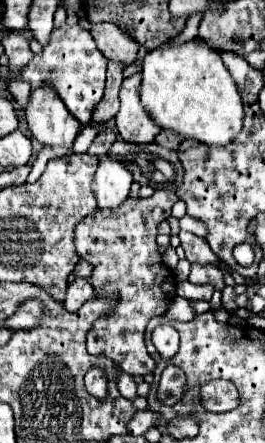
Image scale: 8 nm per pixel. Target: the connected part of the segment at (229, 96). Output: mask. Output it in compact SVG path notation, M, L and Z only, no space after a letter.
M200 40L186 42L184 46L162 46L146 54L142 68L142 86L140 86L140 102L148 110L148 116L162 128L180 134L184 140L194 138L206 146L224 148L228 146L238 132L242 130L242 100L236 90L236 84L228 70L224 68L218 52Z

